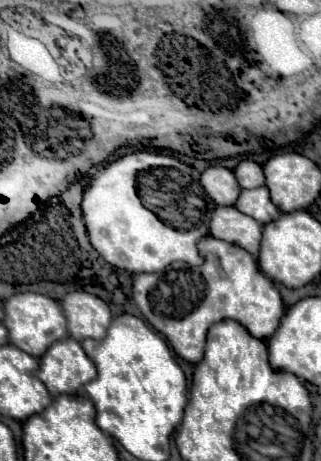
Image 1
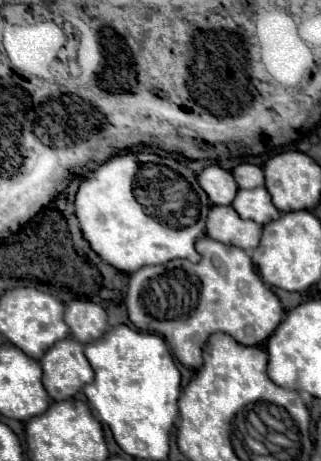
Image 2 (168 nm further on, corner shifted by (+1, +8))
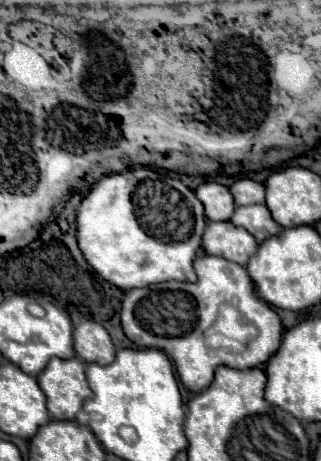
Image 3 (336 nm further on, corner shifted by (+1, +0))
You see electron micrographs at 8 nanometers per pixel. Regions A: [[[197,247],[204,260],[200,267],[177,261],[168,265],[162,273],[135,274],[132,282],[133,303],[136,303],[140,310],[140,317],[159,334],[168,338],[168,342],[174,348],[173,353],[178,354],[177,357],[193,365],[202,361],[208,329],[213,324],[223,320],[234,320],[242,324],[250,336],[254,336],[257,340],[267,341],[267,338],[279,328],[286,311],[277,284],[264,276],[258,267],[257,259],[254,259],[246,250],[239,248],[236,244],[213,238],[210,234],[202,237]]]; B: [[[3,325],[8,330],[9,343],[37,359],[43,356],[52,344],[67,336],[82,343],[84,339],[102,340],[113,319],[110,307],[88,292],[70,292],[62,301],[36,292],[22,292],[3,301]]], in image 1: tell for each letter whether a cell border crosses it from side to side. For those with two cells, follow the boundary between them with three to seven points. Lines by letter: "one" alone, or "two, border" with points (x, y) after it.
A: one
B: two, border (61, 301), (60, 305), (66, 320), (66, 332), (68, 335)

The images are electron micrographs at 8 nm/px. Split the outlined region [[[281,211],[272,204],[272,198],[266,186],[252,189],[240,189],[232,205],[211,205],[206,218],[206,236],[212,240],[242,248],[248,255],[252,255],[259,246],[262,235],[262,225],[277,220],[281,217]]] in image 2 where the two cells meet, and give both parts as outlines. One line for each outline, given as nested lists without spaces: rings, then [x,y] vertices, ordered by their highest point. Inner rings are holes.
[[[266,186],[240,189],[232,202],[233,208],[244,219],[253,220],[259,225],[268,224],[281,217],[281,211],[272,204]]]
[[[211,205],[206,218],[206,236],[212,240],[242,248],[252,255],[259,246],[262,225],[239,216],[233,205]]]

